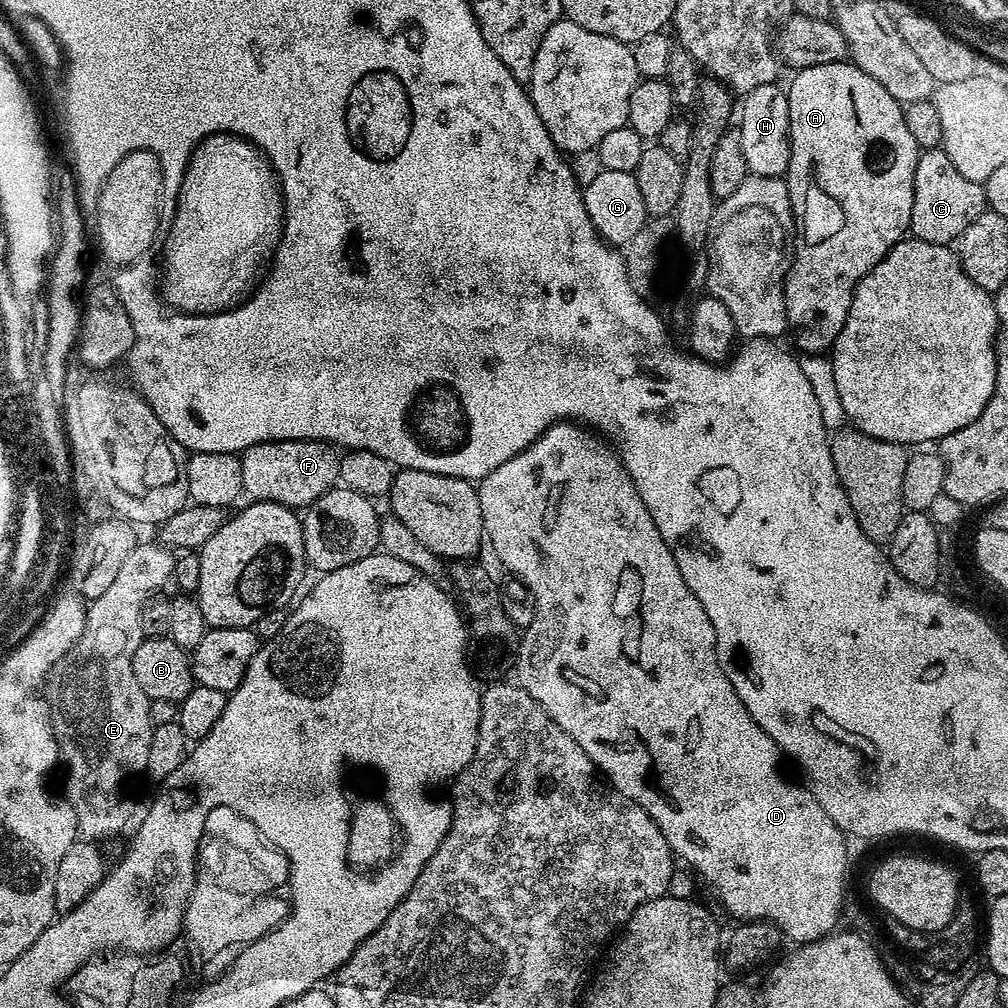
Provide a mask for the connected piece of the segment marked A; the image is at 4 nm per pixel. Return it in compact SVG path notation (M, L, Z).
M851 62L838 64L819 64L809 68L801 68L795 73L792 85L787 85L786 91L789 100L789 166L786 173L786 183L790 202L792 203L792 215L795 227L800 228L800 241L795 241L794 251L790 256L790 263L786 268L784 277L784 301L786 302L786 314L790 336L796 339L796 344L804 354L824 354L831 349L832 344L838 338L842 326L848 317L850 302L858 282L882 258L894 245L905 239L906 233L912 227L912 207L914 206L914 170L922 151L914 142L910 130L906 127L904 110L899 100L886 91L882 82L874 82L866 70L859 68Z

